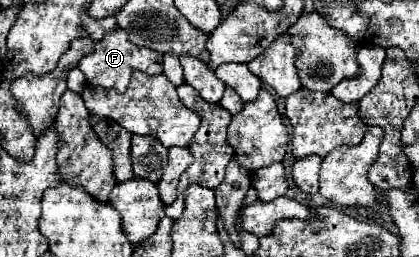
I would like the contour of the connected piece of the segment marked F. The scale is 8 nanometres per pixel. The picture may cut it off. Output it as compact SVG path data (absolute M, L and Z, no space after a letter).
M114 29L114 33L106 33L102 41L96 41L94 53L82 57L82 61L78 63L78 69L86 75L88 85L102 87L102 89L116 89L118 93L124 93L128 89L128 83L134 71L144 71L146 75L162 73L162 53L132 45L128 41L126 31Z

